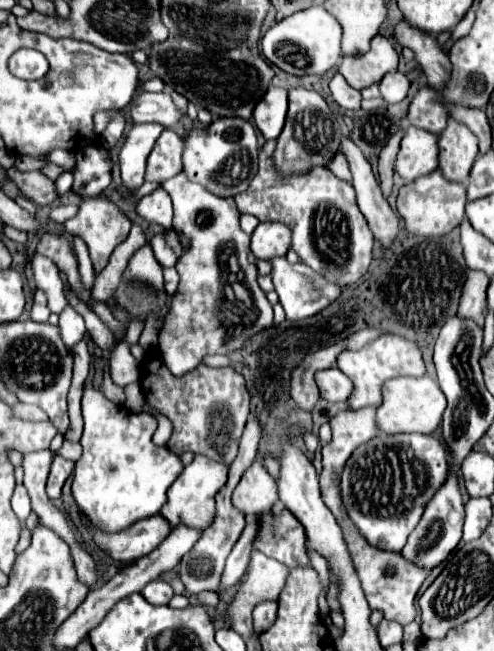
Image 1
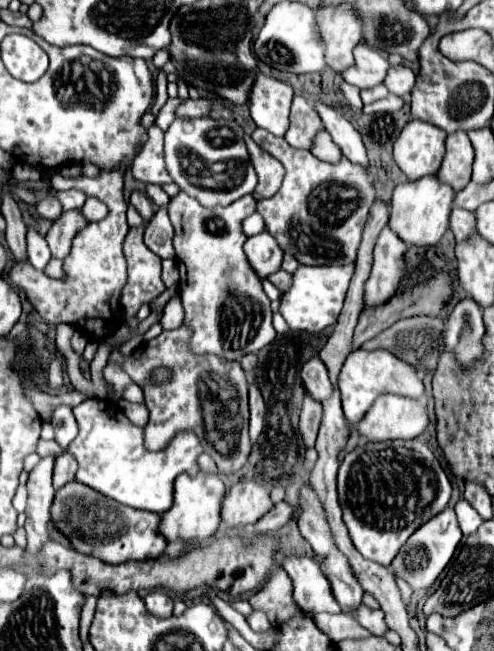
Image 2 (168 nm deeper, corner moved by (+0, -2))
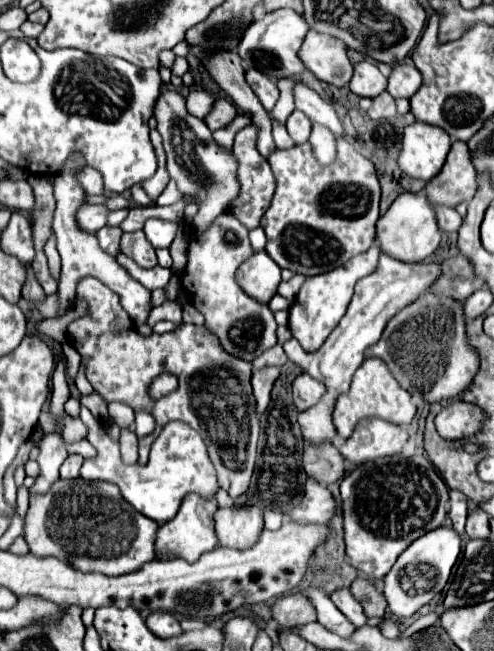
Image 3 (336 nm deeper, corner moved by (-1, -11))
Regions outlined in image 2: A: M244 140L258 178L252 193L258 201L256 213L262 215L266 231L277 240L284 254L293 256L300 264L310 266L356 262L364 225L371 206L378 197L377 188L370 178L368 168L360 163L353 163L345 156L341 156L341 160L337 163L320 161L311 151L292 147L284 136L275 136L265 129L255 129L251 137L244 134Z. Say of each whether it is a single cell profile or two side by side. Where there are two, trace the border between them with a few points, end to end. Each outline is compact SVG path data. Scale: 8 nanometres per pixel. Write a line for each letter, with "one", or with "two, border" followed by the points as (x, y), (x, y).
A: two, border (251, 136), (284, 169), (279, 188), (271, 196), (262, 198), (258, 202)

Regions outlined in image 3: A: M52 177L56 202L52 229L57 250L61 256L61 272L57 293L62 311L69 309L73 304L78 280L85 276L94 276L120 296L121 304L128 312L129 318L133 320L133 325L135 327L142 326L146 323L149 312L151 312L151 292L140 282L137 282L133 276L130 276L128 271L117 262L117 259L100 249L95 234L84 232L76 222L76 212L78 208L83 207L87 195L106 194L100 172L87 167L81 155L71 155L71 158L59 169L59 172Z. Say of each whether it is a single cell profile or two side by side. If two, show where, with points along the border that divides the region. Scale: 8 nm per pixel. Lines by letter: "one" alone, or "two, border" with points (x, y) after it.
A: two, border (85, 167), (76, 174), (76, 181), (86, 195)

